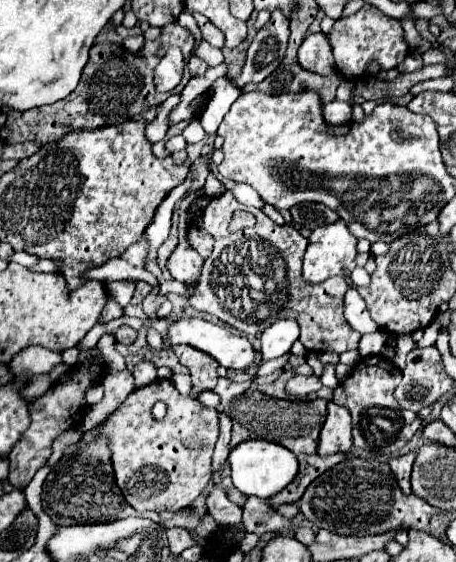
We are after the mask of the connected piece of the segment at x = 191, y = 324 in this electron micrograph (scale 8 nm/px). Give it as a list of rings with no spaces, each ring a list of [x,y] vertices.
[[[182,317],[174,323],[170,323],[168,327],[168,343],[170,345],[190,345],[198,351],[204,351],[208,353],[210,357],[214,357],[222,367],[226,369],[246,369],[250,367],[250,363],[254,361],[254,355],[256,351],[252,349],[250,341],[246,337],[240,337],[240,335],[232,335],[230,329],[218,325],[218,323],[212,323],[212,321],[206,321],[202,317]]]

